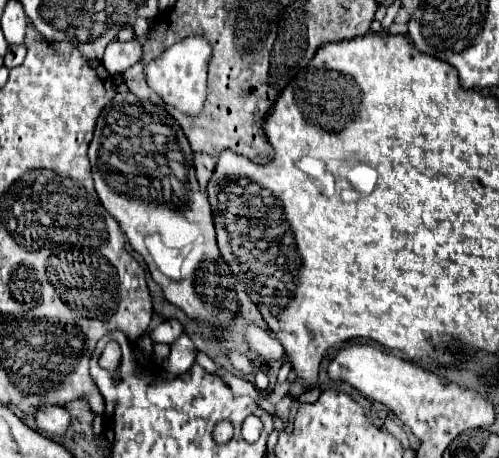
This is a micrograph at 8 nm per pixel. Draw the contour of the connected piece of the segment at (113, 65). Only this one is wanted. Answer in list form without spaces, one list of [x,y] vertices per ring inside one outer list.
[[[114,40],[106,48],[102,64],[110,74],[116,74],[116,72],[122,74],[126,68],[130,68],[132,64],[136,64],[140,60],[140,54],[142,54],[142,50],[136,40],[128,40],[128,42]]]

